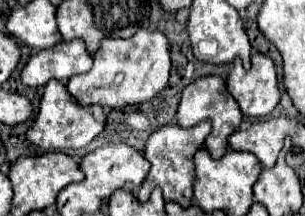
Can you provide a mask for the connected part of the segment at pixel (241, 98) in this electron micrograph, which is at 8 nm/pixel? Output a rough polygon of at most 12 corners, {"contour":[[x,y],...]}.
{"contour":[[255,52],[233,62],[227,92],[245,116],[271,114],[281,100],[273,60]]}

